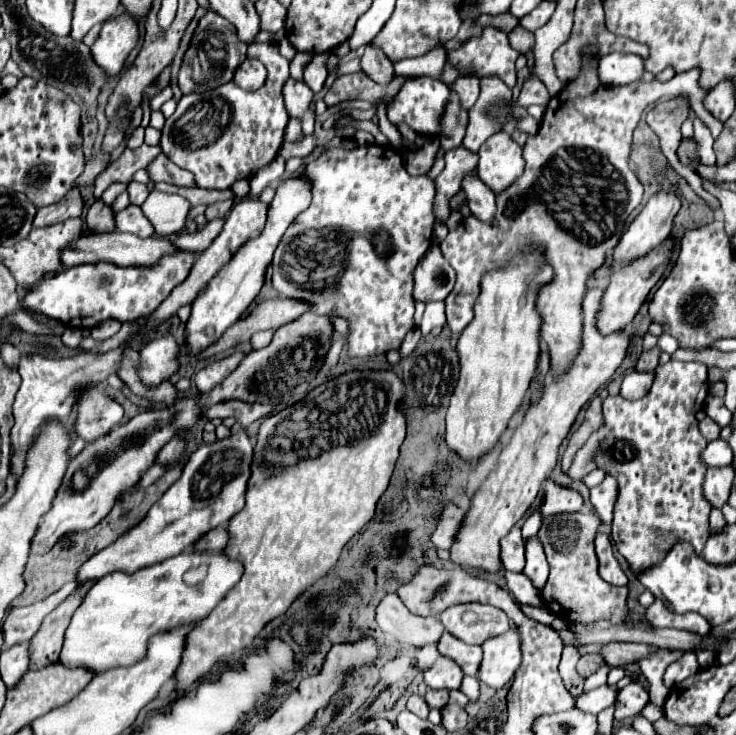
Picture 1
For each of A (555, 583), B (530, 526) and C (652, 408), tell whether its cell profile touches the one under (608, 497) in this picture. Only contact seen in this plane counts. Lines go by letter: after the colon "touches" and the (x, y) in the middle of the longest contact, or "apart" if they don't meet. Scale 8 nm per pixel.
A: touches (599, 519)
B: apart
C: touches (615, 502)

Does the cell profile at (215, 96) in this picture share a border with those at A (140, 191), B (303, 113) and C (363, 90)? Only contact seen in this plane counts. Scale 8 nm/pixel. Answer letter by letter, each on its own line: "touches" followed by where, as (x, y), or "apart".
A: apart
B: touches (283, 98)
C: apart

